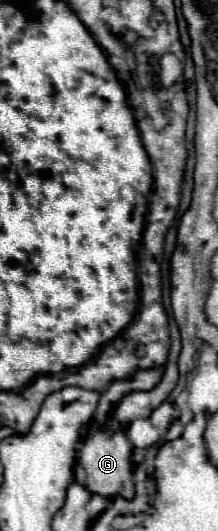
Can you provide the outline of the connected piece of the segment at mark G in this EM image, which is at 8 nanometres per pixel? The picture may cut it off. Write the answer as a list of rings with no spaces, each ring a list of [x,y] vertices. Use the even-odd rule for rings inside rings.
[[[99,429],[95,433],[91,433],[89,437],[85,437],[81,451],[79,451],[79,461],[85,467],[87,473],[87,483],[85,487],[91,493],[103,495],[103,497],[115,497],[115,495],[123,495],[127,499],[133,497],[133,469],[131,469],[131,449],[133,445],[127,441],[125,433],[113,431],[113,435],[107,435],[105,429]]]

